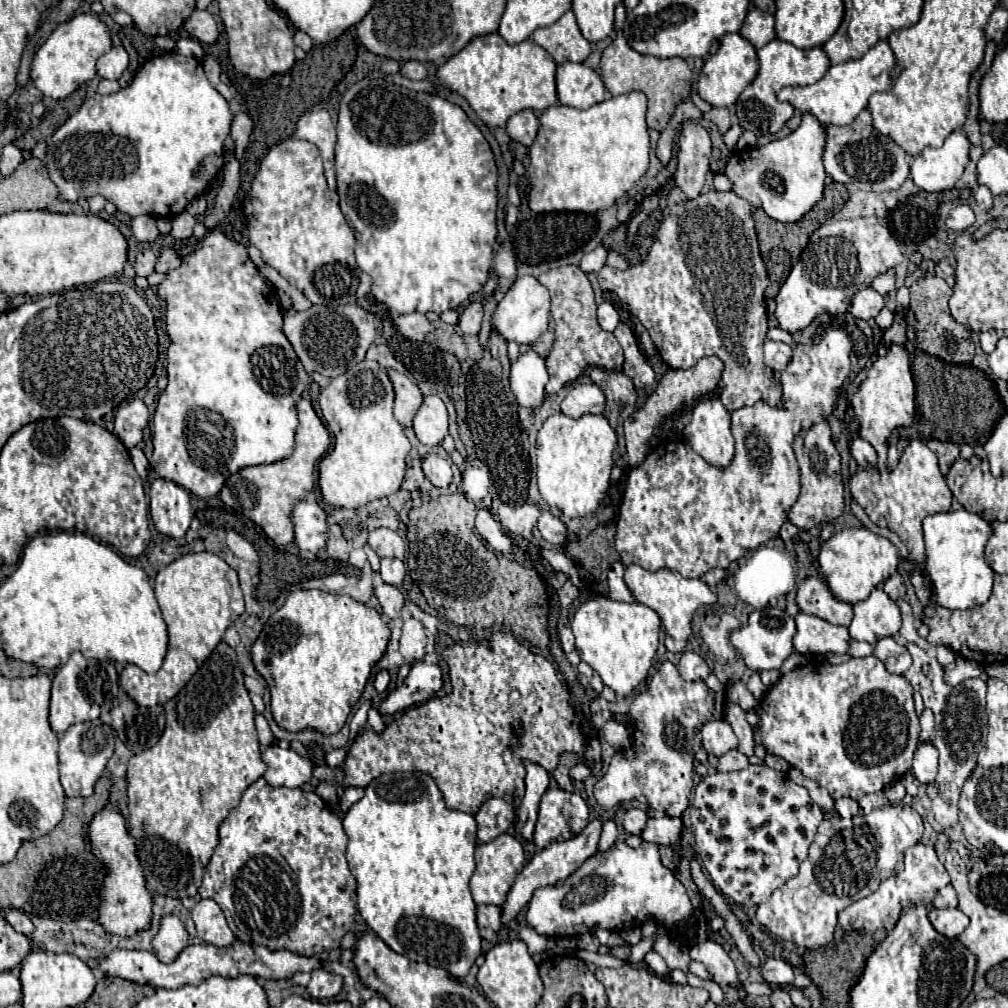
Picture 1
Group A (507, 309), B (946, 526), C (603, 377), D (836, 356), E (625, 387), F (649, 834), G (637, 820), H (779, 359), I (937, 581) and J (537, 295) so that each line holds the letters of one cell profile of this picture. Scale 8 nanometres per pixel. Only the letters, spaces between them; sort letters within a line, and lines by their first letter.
A J
B I
C E
D
F
G
H

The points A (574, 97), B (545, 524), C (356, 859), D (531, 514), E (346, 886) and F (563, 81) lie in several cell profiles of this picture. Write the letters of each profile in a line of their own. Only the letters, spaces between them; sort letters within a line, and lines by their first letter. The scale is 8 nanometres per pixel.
A F
B
C
D
E

